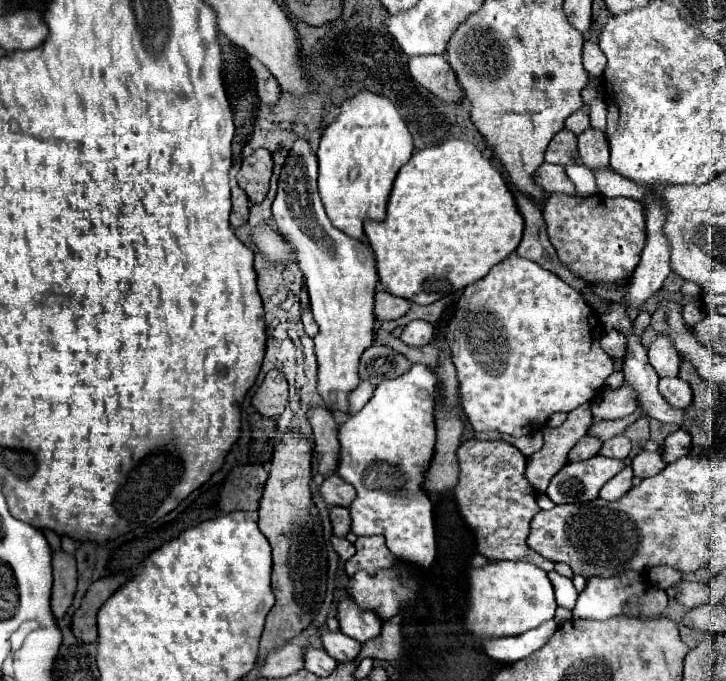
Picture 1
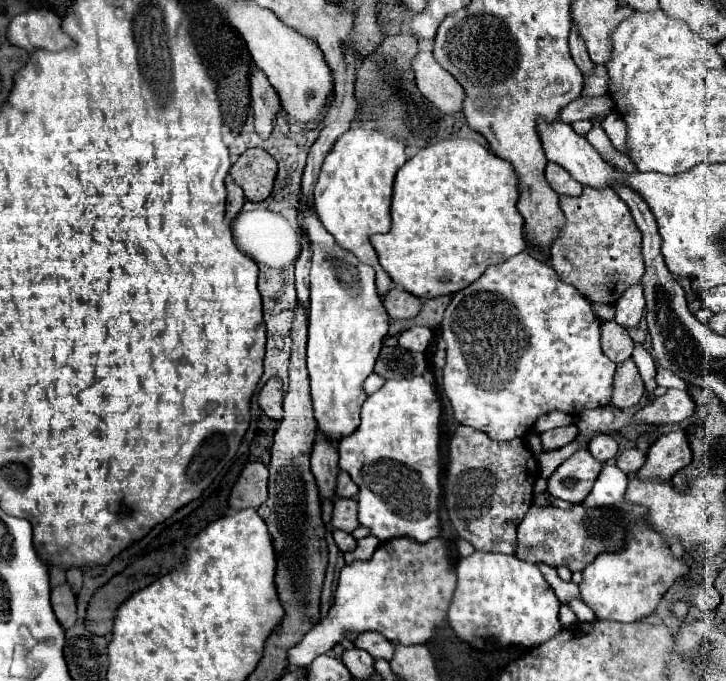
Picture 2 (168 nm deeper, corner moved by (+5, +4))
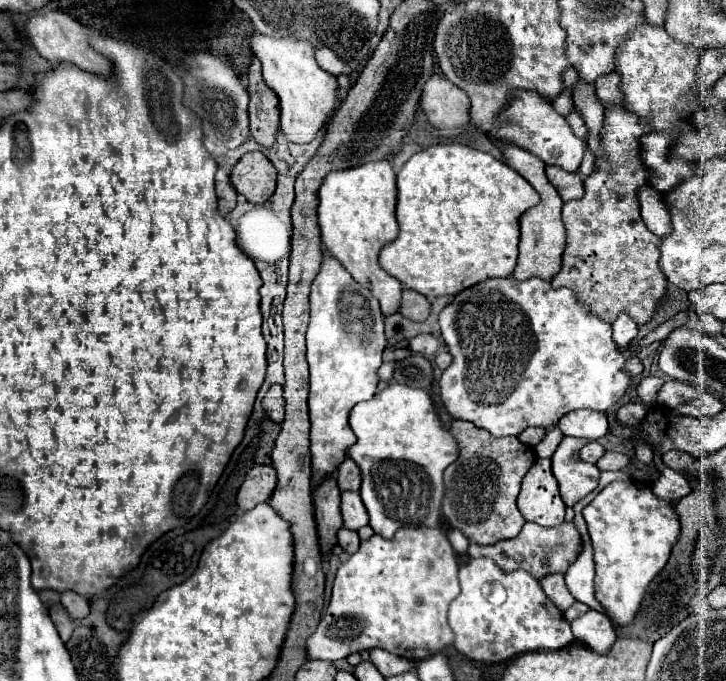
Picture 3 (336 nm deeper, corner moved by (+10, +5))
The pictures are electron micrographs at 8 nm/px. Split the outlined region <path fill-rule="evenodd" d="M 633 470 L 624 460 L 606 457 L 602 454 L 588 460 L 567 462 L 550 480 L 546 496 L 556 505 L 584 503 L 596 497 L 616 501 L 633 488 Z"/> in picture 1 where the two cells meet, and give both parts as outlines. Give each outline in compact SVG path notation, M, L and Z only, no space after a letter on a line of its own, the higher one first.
M602 454L567 462L550 480L546 496L556 505L584 503L599 497L603 486L627 467L624 460Z
M630 465L624 467L615 478L612 478L600 491L599 498L609 499L609 501L616 501L624 496L624 493L633 488L632 484L633 470Z

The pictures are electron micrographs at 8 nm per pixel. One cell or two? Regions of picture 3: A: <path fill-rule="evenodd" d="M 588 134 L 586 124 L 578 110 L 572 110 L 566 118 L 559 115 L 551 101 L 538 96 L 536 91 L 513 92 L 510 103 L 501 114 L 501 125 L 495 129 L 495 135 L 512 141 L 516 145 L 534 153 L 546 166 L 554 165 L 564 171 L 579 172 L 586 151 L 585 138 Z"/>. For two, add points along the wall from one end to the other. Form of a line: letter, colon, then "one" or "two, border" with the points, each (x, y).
A: two, border (566, 118), (565, 121), (571, 130), (584, 140)

